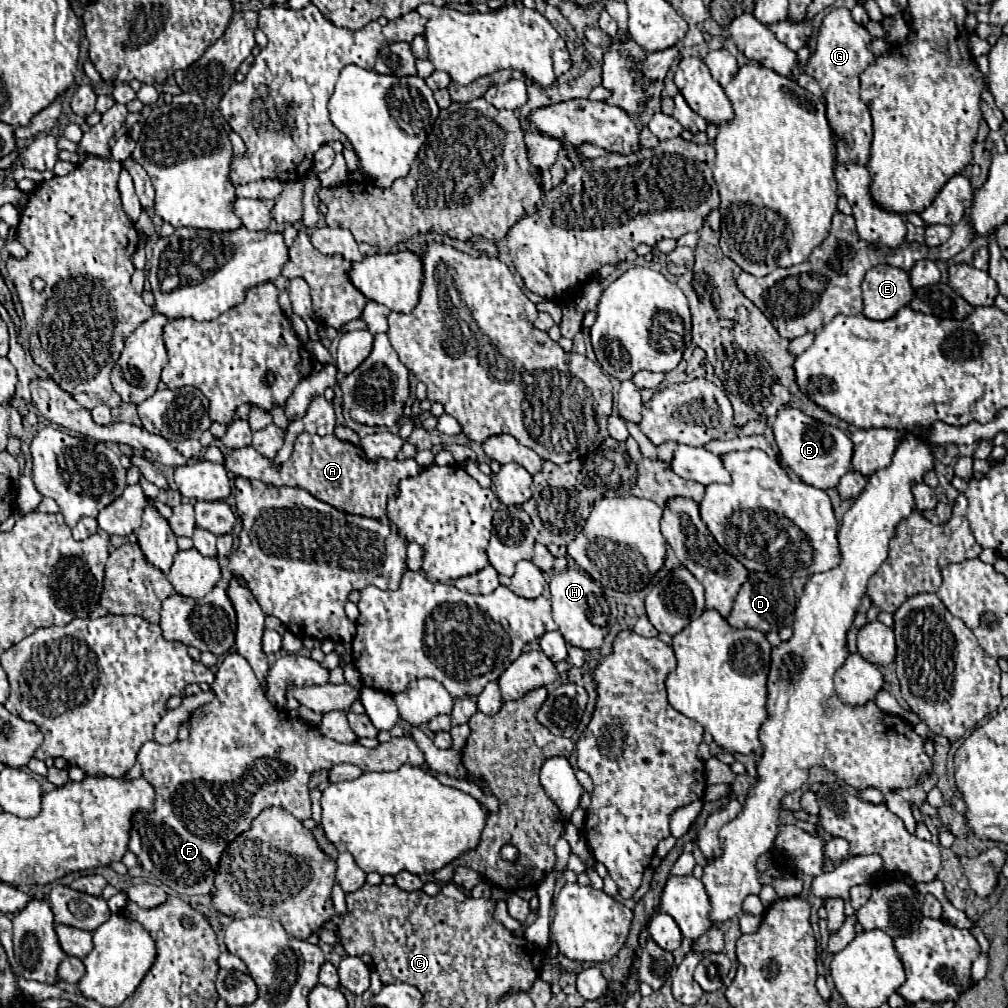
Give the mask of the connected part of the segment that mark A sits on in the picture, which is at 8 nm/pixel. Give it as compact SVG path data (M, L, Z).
M308 432L298 434L290 460L280 468L274 468L272 462L260 456L252 446L232 450L224 460L224 466L234 476L256 478L272 486L298 486L298 488L308 490L314 498L326 504L332 504L344 512L370 516L378 520L384 520L386 516L388 498L398 494L398 480L418 476L420 472L420 466L416 464L414 458L370 460L362 452L360 446L354 446L350 442L340 442L334 434L318 436L318 434L308 434Z

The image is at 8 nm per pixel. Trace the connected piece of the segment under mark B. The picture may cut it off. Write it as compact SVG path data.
M798 408L780 410L772 428L784 462L802 482L820 490L828 490L834 488L838 480L850 470L852 440L840 428L814 420Z

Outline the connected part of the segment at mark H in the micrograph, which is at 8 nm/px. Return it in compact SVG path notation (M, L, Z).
M568 568L552 576L550 594L552 594L554 622L558 624L564 640L584 650L600 648L604 640L604 630L608 632L608 618L612 614L610 602L604 596L604 586L598 584L598 580L594 580L590 574Z

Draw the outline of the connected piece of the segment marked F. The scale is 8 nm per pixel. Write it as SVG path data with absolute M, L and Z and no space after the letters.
M226 654L222 666L216 672L212 684L216 698L210 704L204 704L196 710L188 724L192 726L188 740L176 740L174 744L158 744L154 740L146 742L132 770L126 772L124 780L136 780L142 776L148 778L150 786L156 792L152 812L136 812L130 826L130 852L136 854L140 866L158 878L162 884L170 886L178 894L186 896L212 896L214 894L214 872L218 872L218 860L226 850L230 840L236 840L242 832L250 830L250 824L258 812L280 806L298 820L312 816L308 780L316 770L330 770L336 764L348 762L360 766L364 772L394 772L404 764L424 766L424 754L410 736L392 738L386 744L380 744L374 750L368 750L354 744L342 744L326 738L318 728L304 724L302 720L288 718L284 710L274 708L260 686L260 680L254 676L250 664L238 654Z

